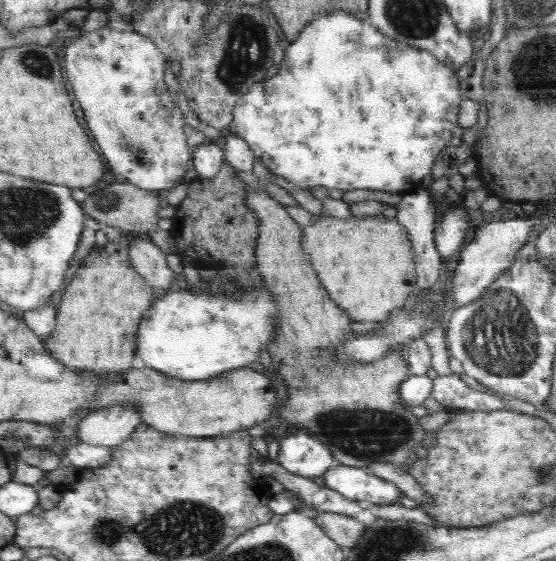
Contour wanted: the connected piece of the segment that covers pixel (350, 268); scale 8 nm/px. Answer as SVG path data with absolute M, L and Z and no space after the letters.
M382 214L375 217L351 217L347 220L323 216L315 225L303 228L303 250L311 257L311 265L322 287L353 322L383 322L389 315L405 305L409 295L417 292L417 275L414 252L409 235L396 218L386 219Z

